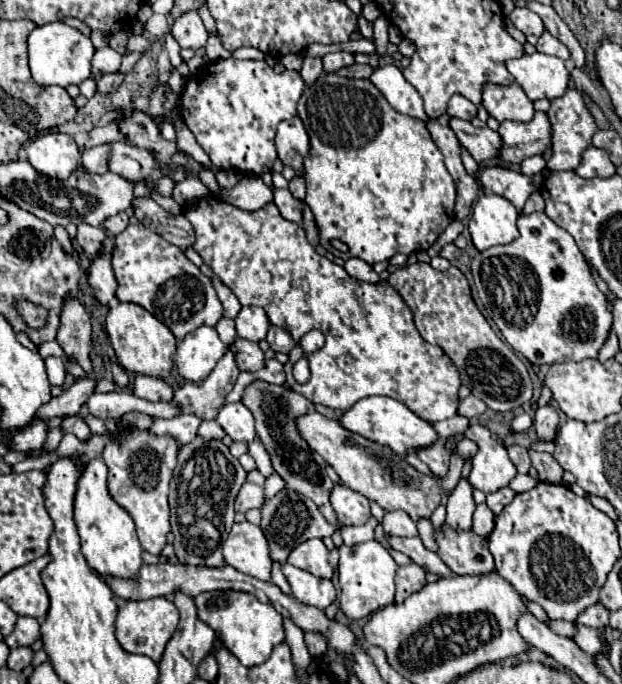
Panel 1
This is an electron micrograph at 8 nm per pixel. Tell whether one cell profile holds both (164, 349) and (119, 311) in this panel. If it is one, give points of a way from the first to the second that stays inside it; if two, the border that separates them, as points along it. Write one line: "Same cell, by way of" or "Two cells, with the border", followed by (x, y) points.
Same cell, by way of (153, 334)

